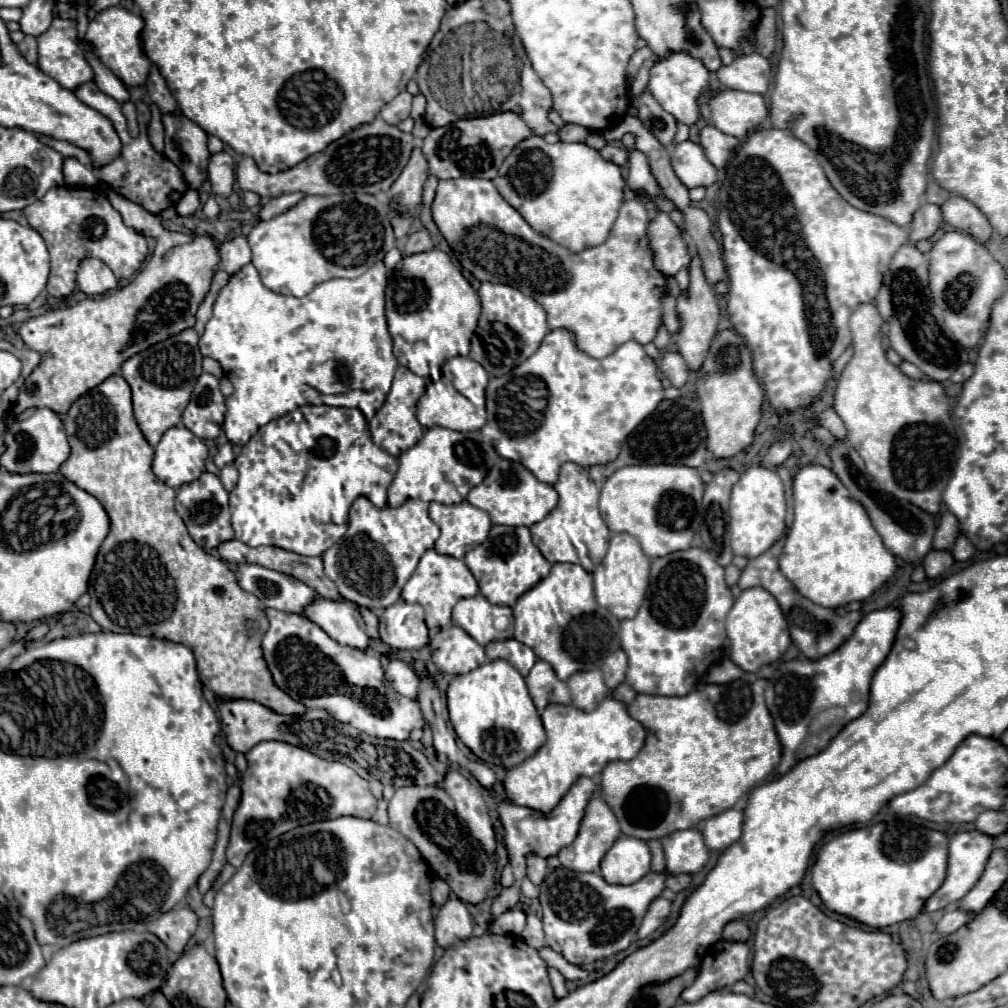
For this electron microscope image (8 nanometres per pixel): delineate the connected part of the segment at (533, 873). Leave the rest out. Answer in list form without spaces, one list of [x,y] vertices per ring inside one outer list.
[[[529,857],[527,859],[527,877],[533,885],[541,885],[547,875],[547,861],[541,857]]]

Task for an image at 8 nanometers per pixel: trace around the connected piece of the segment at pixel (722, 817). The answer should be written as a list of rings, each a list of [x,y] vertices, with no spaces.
[[[733,807],[703,821],[701,831],[703,831],[707,847],[711,851],[725,851],[733,843],[737,843],[743,831],[743,819],[745,819],[743,809]]]

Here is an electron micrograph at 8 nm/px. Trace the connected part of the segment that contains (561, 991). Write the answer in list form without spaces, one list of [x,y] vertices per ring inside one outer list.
[[[549,969],[549,979],[553,985],[553,993],[557,999],[563,999],[567,995],[567,987],[565,987],[565,979],[557,969]]]

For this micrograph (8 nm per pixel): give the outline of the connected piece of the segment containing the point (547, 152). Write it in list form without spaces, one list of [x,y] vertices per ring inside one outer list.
[[[543,137],[521,141],[493,179],[501,197],[541,235],[577,253],[601,245],[617,219],[623,203],[621,169],[605,161],[599,151],[585,143],[547,143]]]

